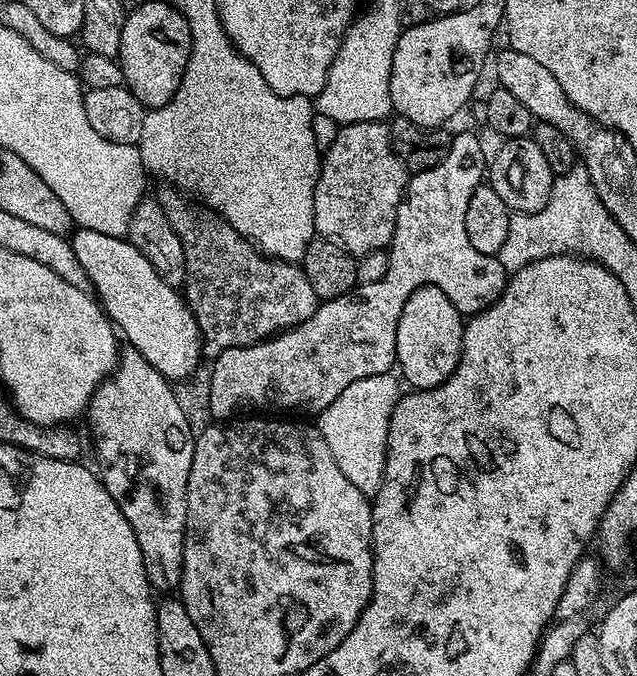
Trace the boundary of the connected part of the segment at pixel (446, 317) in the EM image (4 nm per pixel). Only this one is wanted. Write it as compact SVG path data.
M427 284L410 298L406 298L406 306L402 306L402 314L398 318L398 334L396 335L396 362L395 367L400 368L399 375L408 379L408 388L419 390L433 388L444 384L450 374L456 372L456 367L462 354L462 334L466 320L438 290L438 286Z

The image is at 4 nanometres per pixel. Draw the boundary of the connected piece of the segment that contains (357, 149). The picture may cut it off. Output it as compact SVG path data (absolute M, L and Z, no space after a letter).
M375 120L343 125L338 138L322 152L314 190L317 233L335 240L356 258L387 249L409 179L409 169L392 148L392 133L387 123Z

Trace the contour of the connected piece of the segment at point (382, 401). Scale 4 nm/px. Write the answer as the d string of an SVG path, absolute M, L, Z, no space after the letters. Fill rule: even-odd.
M383 372L350 382L350 386L318 414L320 433L326 438L326 446L330 446L330 454L334 454L334 462L338 462L338 470L369 498L375 497L384 477L390 414L402 395L395 379L395 375Z

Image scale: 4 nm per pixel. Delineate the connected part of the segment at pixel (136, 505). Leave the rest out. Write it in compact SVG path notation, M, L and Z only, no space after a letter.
M125 347L112 369L112 375L103 380L92 402L86 409L86 421L92 427L92 440L96 443L96 460L100 463L98 475L104 488L114 498L122 518L130 522L134 538L138 538L138 550L142 550L142 562L146 566L148 582L160 594L179 589L186 530L186 506L188 505L188 479L194 462L194 431L186 413L180 409L173 381L168 380L138 350Z

